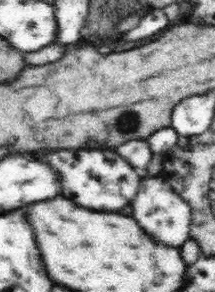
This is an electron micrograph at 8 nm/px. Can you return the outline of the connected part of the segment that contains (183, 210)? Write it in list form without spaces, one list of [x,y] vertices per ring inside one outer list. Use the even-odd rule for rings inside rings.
[[[158,174],[142,179],[138,198],[132,202],[132,216],[154,242],[170,248],[180,248],[190,238],[188,230],[190,230],[190,218],[192,218],[191,208],[178,194],[174,194],[174,190],[164,178],[163,174],[162,176]]]

